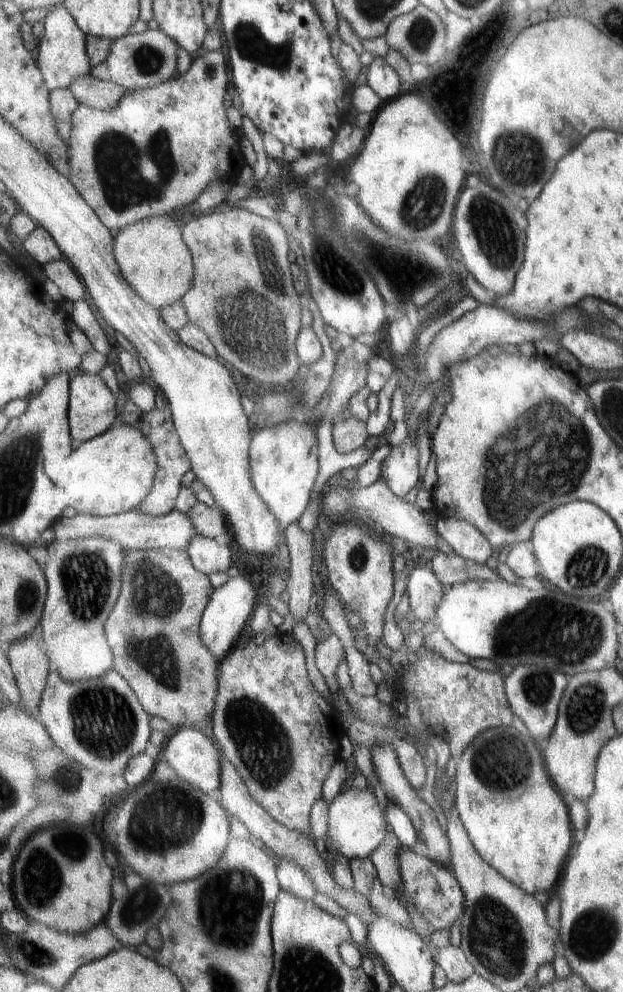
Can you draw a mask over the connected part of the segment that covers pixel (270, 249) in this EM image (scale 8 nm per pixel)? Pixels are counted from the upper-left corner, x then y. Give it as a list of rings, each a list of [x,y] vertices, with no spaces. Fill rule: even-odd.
[[[234,208],[234,210],[219,209],[206,215],[197,216],[183,228],[183,232],[190,250],[193,251],[196,264],[194,288],[182,300],[186,310],[188,310],[191,322],[196,324],[196,326],[200,326],[210,336],[220,353],[221,360],[233,364],[244,376],[250,376],[250,378],[254,378],[254,380],[258,380],[258,382],[262,382],[266,386],[288,384],[292,380],[296,383],[297,374],[300,372],[300,368],[302,368],[299,350],[296,348],[296,340],[298,340],[303,329],[302,310],[304,310],[304,306],[302,306],[302,301],[304,297],[300,296],[300,292],[294,286],[294,276],[292,276],[292,270],[290,270],[290,266],[292,266],[290,264],[290,250],[292,249],[288,246],[288,232],[284,230],[284,226],[279,221],[264,218],[264,216],[250,212],[250,210]]]

